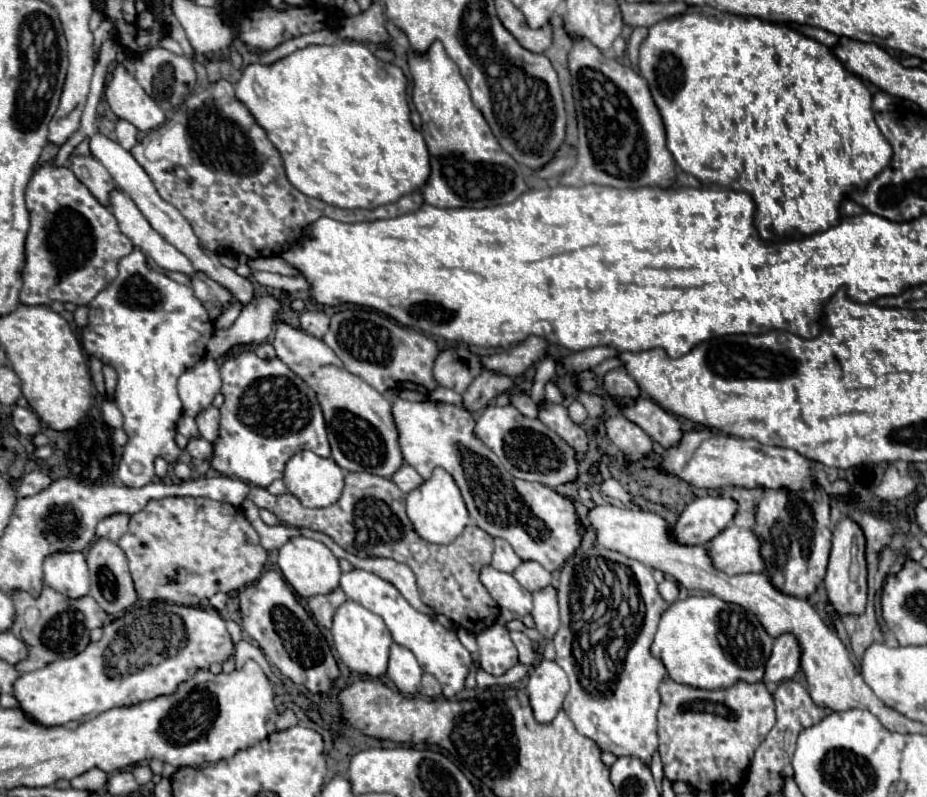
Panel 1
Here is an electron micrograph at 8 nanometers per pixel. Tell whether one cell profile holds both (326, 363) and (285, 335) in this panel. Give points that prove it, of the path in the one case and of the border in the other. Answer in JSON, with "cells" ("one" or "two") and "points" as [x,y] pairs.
{"cells":"one","points":[[307,350]]}

